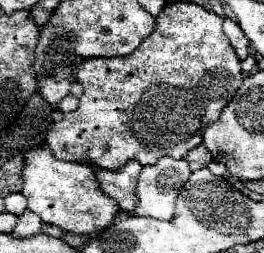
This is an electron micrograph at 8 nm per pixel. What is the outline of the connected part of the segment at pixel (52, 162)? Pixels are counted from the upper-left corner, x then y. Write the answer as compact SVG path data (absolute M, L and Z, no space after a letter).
M47 145L37 147L35 151L31 151L31 155L27 155L21 193L27 197L29 209L37 213L43 223L79 235L91 235L95 231L107 229L121 211L119 205L101 191L91 165L59 161Z

